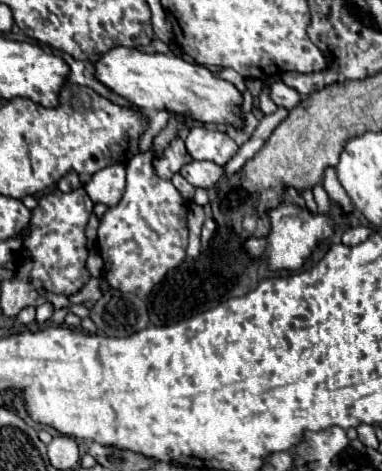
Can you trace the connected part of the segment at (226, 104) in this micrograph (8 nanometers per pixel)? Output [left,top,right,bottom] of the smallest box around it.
[95,46,243,128]

